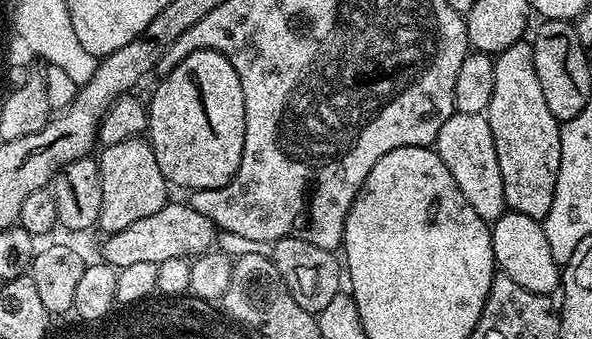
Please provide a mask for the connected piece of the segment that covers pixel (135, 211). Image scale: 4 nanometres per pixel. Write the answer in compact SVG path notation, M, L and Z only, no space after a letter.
M135 138L105 145L101 149L102 156L97 157L100 170L100 218L97 227L109 234L128 230L132 222L140 222L140 218L148 218L156 214L156 210L168 203L167 185L164 174L160 170L160 162L156 162L156 154L152 150L149 139Z

